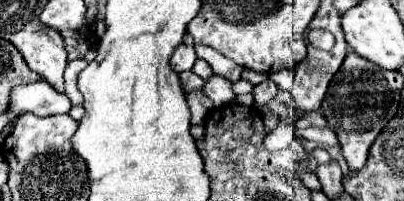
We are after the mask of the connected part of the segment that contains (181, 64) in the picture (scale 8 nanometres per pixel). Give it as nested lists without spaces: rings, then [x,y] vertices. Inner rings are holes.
[[[178,45],[176,51],[174,51],[172,57],[170,57],[170,67],[172,67],[176,73],[182,73],[182,71],[192,69],[194,61],[196,61],[194,47],[190,47],[190,45]]]

